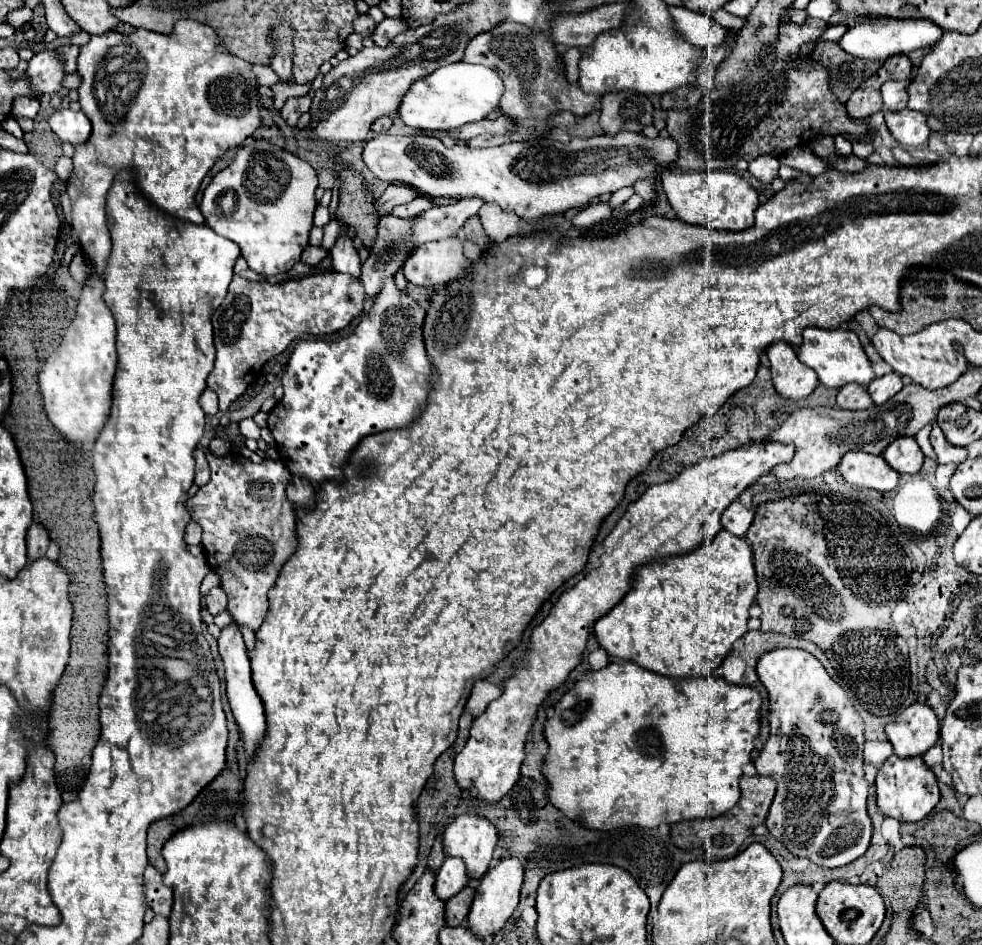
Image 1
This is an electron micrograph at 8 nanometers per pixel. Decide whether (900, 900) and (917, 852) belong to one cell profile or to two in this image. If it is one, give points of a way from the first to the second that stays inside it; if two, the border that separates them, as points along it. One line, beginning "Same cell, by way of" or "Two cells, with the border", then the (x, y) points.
Same cell, by way of (898, 901)

